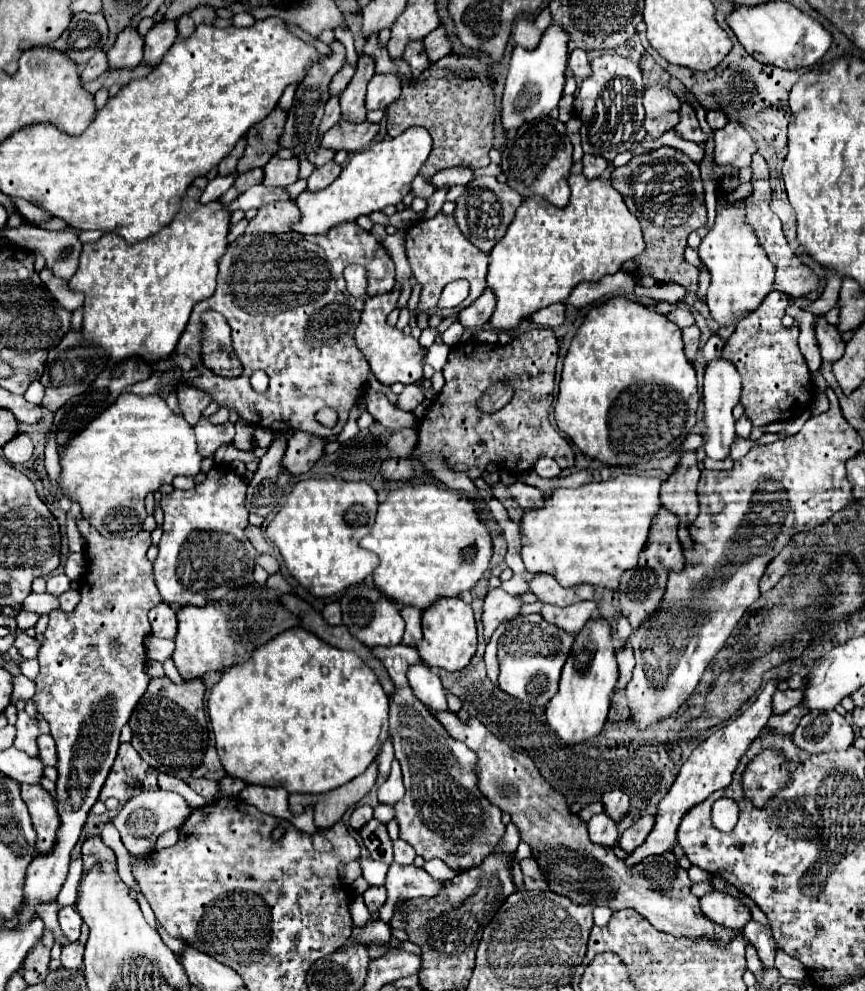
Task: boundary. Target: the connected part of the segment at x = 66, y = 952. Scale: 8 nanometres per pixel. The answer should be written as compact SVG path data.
M72 942L62 948L62 966L66 970L78 970L82 966L82 954L84 946L80 942Z

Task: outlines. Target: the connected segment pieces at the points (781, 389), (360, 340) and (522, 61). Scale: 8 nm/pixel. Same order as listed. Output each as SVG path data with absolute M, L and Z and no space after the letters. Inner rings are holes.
M773 291L762 302L762 306L738 322L734 334L726 342L722 356L732 360L742 376L742 398L740 404L746 408L746 416L754 424L772 424L800 416L814 402L812 374L806 358L798 348L798 324L786 328L782 318L790 299L786 294Z
M396 282L396 286L390 292L366 298L364 310L360 316L360 324L356 328L356 338L354 338L358 350L368 360L372 374L384 386L392 386L394 382L402 382L402 384L420 382L424 356L426 356L426 350L418 344L416 338L406 336L402 330L398 330L396 326L388 326L388 322L386 322L388 314L396 308L398 296L400 296L400 284Z
M552 24L546 28L540 44L534 50L526 50L522 46L514 48L502 98L502 124L506 130L516 130L528 120L544 118L558 106L566 82L564 72L568 66L568 40L566 30Z

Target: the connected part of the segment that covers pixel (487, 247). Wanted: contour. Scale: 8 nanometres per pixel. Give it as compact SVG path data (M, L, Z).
M478 176L466 184L466 192L456 200L454 218L456 218L462 234L476 248L490 254L490 250L496 246L496 242L500 242L502 236L506 234L506 228L512 222L520 202L522 202L522 196L516 190L510 190L510 186L500 184L492 176Z

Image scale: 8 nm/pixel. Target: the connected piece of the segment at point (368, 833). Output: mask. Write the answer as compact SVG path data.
M372 818L362 830L360 830L360 836L364 840L364 846L368 848L370 856L374 860L382 860L382 862L392 862L392 840L388 836L388 830L386 830L386 824Z

